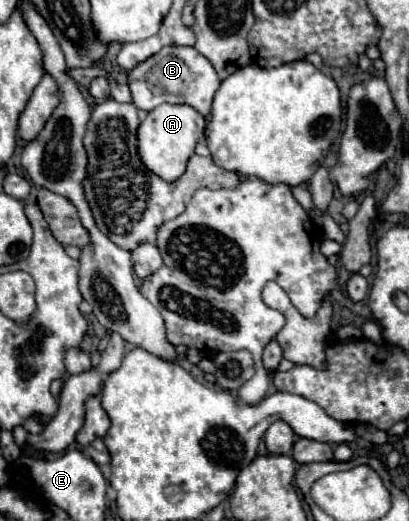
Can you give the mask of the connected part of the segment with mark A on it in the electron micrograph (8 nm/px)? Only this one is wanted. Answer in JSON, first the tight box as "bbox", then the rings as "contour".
{"bbox":[139,104,205,180],"contour":[[[161,104],[159,108],[151,110],[147,118],[139,124],[139,156],[143,164],[157,176],[163,176],[163,180],[177,180],[185,172],[185,164],[195,152],[195,144],[203,136],[203,130],[205,118],[199,112],[195,112],[195,108],[187,104]]]}

